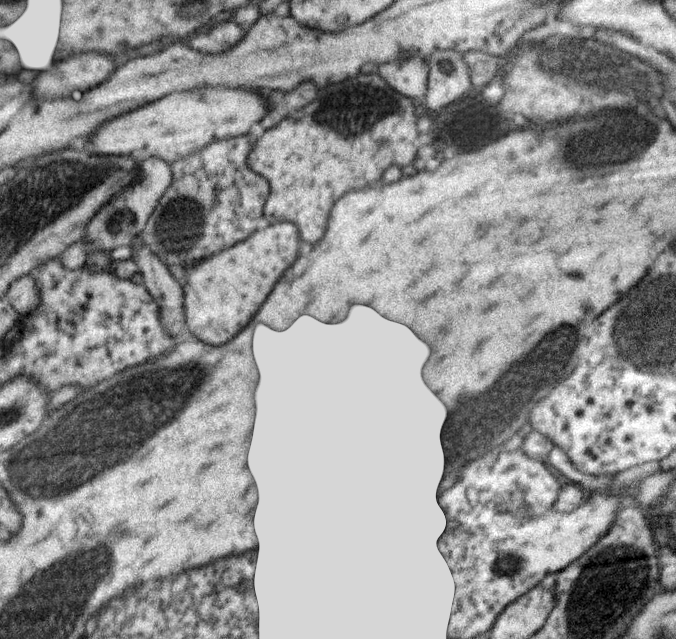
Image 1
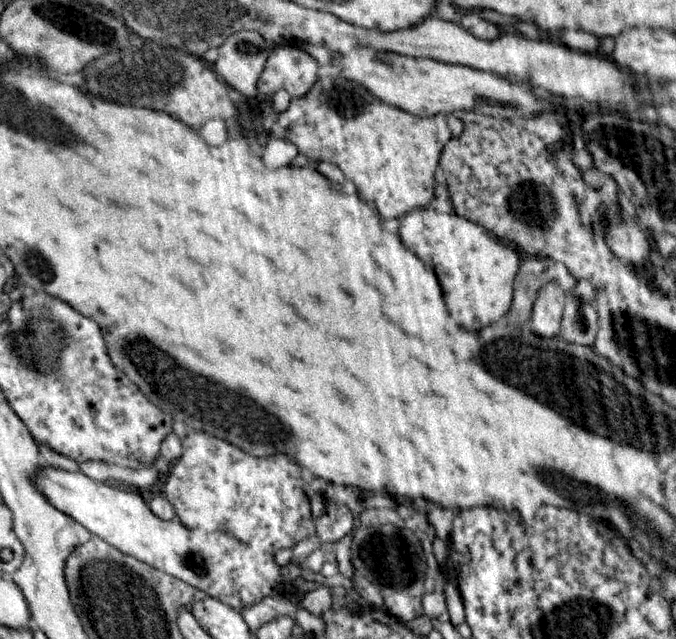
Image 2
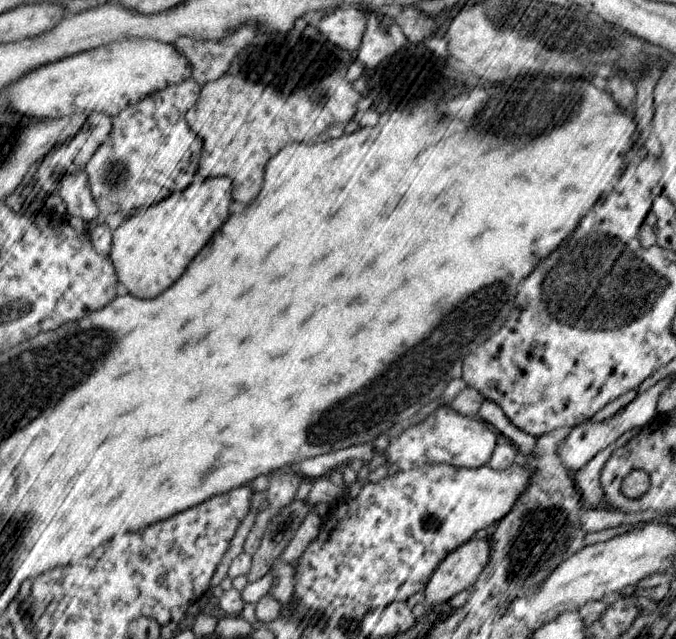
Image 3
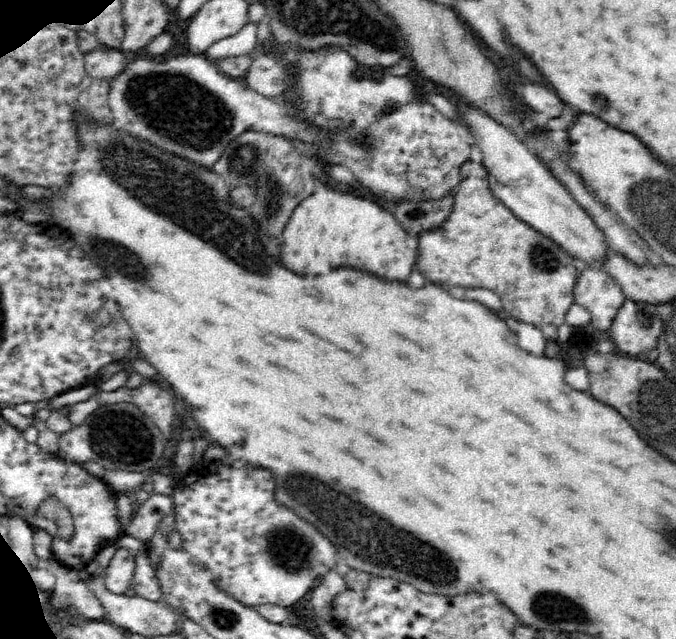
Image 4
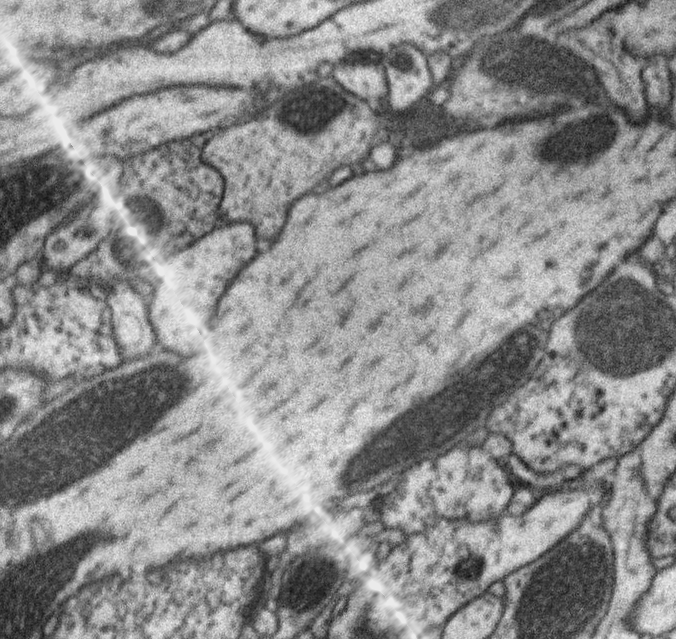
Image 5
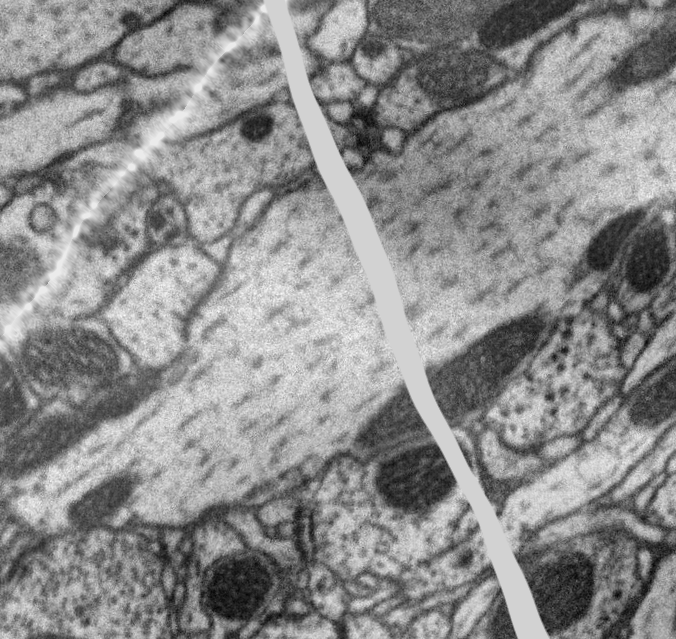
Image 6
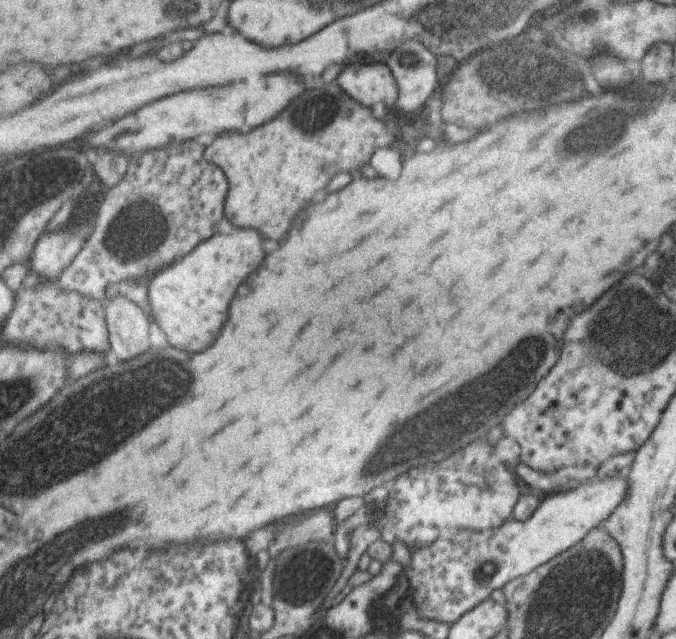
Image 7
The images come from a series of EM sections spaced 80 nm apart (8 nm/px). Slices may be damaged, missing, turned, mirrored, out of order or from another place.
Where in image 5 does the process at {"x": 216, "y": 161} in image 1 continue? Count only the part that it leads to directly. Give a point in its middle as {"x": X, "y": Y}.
{"x": 169, "y": 200}

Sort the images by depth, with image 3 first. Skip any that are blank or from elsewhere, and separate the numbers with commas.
3, 1, 5, 7, 2, 4, 6

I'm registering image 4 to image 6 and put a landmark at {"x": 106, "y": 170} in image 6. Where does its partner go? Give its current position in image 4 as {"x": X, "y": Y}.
{"x": 459, "y": 142}

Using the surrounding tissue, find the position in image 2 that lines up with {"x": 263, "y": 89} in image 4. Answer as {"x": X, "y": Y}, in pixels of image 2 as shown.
{"x": 627, "y": 267}

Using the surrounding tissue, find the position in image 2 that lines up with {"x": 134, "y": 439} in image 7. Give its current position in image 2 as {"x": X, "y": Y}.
{"x": 548, "y": 412}

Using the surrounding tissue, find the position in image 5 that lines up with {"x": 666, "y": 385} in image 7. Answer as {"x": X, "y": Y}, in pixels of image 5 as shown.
{"x": 662, "y": 379}

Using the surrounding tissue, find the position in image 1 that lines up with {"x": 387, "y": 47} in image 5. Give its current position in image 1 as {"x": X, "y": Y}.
{"x": 431, "y": 45}

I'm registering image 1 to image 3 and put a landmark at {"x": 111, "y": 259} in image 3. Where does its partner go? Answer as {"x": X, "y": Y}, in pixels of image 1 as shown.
{"x": 175, "y": 307}

